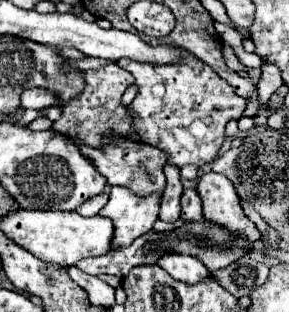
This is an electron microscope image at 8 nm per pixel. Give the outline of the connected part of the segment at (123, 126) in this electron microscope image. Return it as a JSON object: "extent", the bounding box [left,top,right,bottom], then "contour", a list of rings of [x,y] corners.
{"extent":[22,62,134,148],"contour":[[[110,62],[108,66],[96,68],[96,70],[84,70],[84,90],[70,102],[63,103],[50,91],[42,88],[26,90],[22,94],[22,108],[24,110],[42,110],[49,106],[56,106],[62,110],[62,116],[54,122],[54,130],[62,132],[66,136],[78,138],[88,146],[98,148],[104,138],[124,138],[126,132],[132,132],[132,112],[122,106],[120,98],[125,90],[134,84],[134,77],[124,68],[120,68],[116,62]]]}

